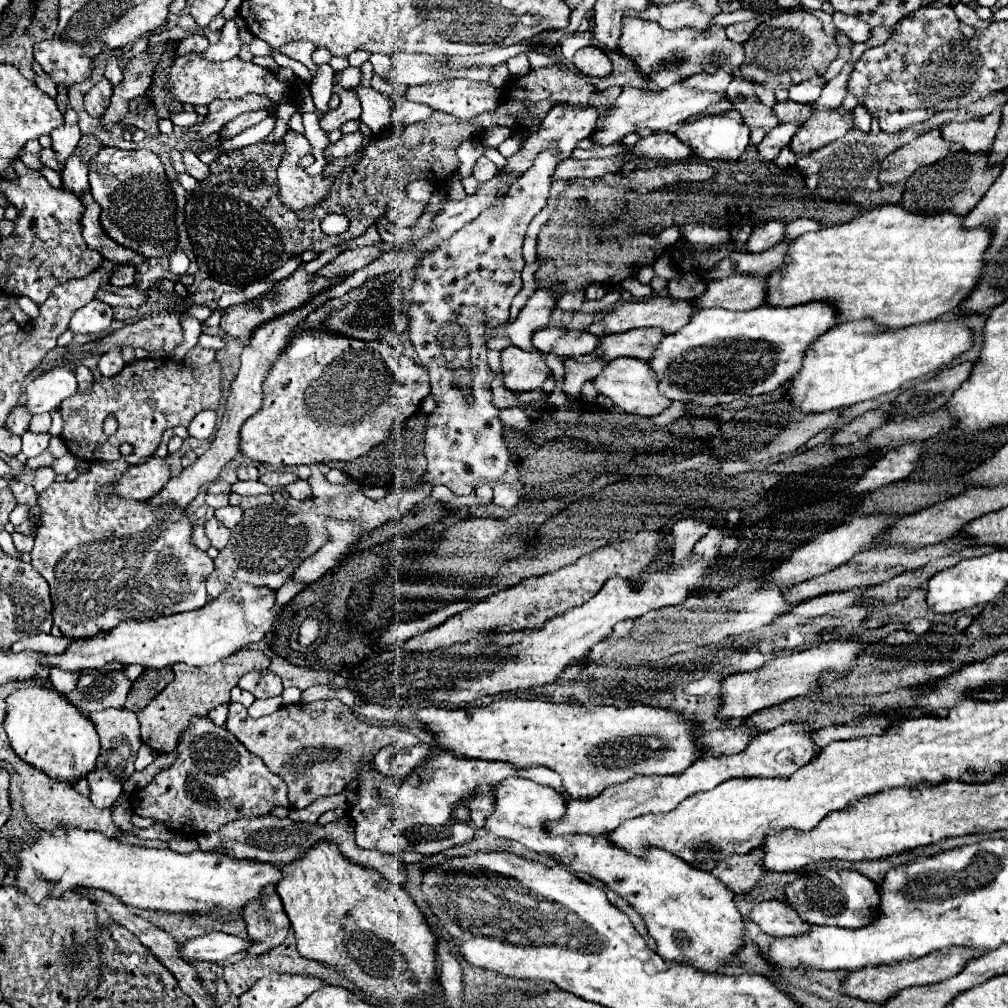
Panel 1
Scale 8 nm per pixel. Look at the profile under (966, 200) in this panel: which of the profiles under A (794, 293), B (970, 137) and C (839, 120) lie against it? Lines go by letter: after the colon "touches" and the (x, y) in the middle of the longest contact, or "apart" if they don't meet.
A: touches (929, 212)
B: touches (972, 151)
C: apart

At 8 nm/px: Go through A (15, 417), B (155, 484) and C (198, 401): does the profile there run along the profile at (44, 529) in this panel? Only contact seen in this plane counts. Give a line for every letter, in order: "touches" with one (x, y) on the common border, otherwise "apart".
A: apart
B: touches (122, 495)
C: touches (106, 460)

